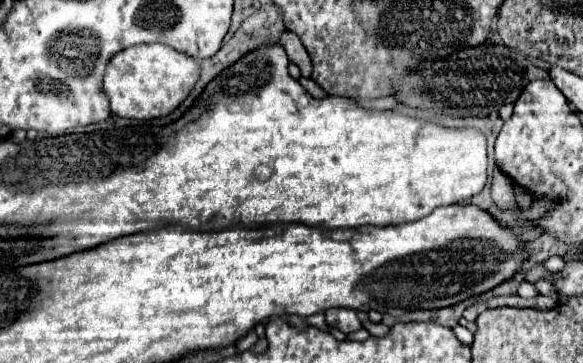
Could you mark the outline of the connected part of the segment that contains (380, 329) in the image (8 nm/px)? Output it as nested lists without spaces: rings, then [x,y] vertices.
[[[360,313],[360,319],[362,319],[362,325],[364,325],[372,335],[386,335],[386,333],[390,331],[390,327],[386,327],[384,323],[372,323],[366,313]]]

